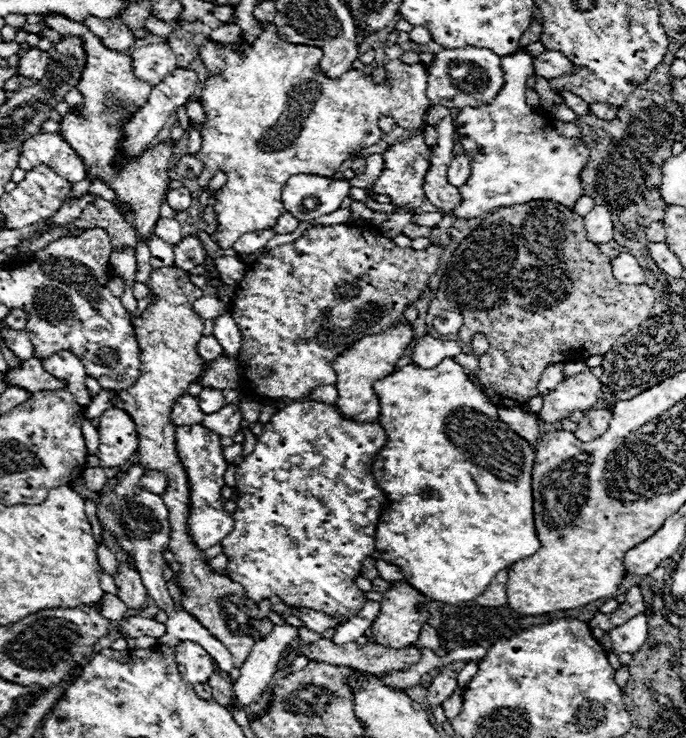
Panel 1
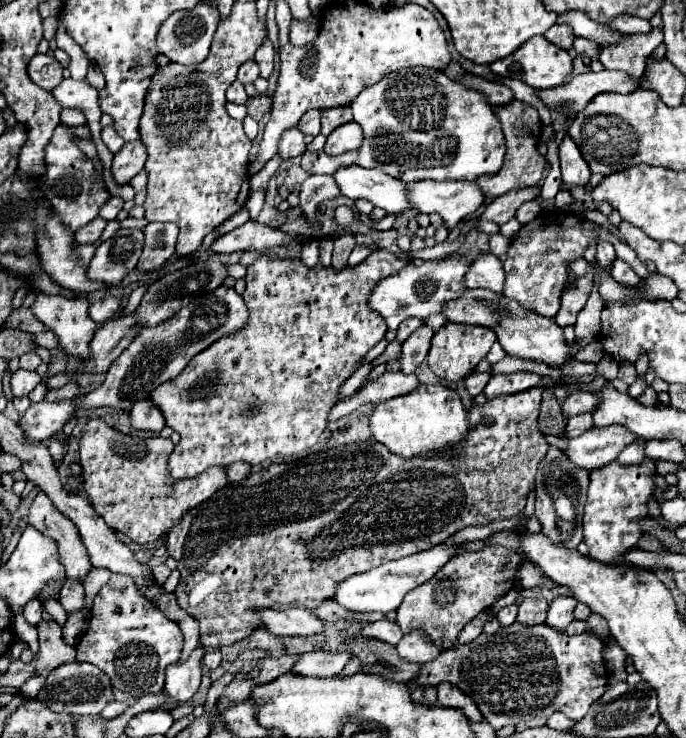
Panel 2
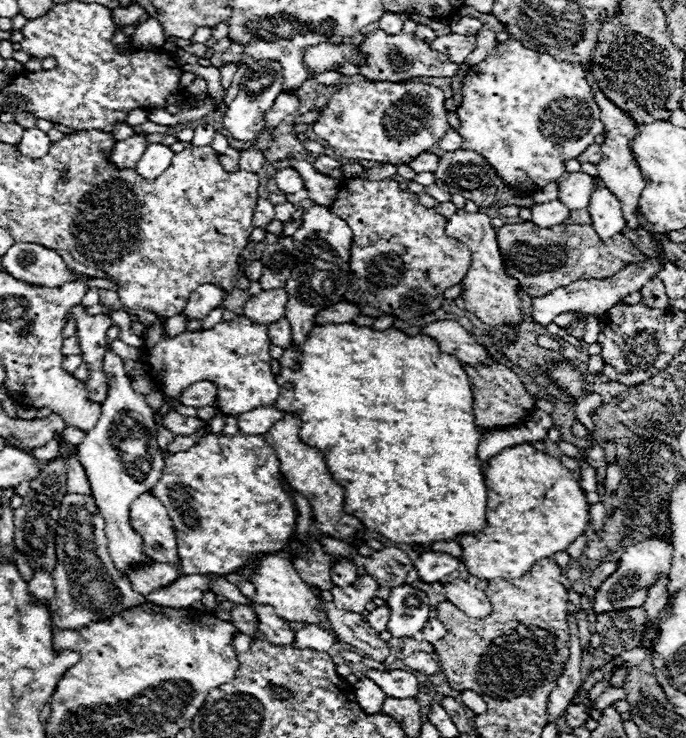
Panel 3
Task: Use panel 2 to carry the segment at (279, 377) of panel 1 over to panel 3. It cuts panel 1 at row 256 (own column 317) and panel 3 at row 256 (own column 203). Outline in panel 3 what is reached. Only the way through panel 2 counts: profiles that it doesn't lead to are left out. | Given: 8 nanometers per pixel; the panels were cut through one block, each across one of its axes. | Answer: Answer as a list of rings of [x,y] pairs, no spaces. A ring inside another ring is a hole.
[[[346,178],[340,186],[336,200],[330,204],[330,212],[350,224],[354,238],[350,248],[350,268],[352,268],[352,298],[360,298],[370,304],[370,310],[362,310],[366,316],[392,314],[398,320],[418,318],[438,310],[444,302],[442,292],[450,286],[460,284],[470,268],[472,252],[466,244],[456,238],[446,236],[446,218],[436,214],[434,208],[424,208],[416,194],[400,190],[396,180],[370,182],[366,178]]]

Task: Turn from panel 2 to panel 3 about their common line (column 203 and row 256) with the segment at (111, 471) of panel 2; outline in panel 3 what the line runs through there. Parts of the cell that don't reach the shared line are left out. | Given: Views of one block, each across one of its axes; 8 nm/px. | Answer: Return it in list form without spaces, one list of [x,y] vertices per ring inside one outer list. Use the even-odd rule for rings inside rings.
[[[456,210],[456,214],[448,218],[446,234],[450,238],[464,242],[472,252],[472,264],[470,264],[468,276],[462,280],[462,298],[464,298],[466,310],[474,312],[478,320],[482,320],[490,328],[520,324],[524,320],[522,310],[520,310],[522,306],[520,282],[506,274],[502,254],[496,242],[496,228],[492,228],[490,216],[480,214],[480,212],[468,214],[464,210]]]

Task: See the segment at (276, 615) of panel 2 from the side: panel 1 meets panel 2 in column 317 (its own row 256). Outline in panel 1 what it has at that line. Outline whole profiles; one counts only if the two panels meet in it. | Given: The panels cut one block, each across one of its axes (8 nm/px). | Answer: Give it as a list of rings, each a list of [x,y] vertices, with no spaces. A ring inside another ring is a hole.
[[[622,252],[612,260],[612,270],[614,270],[616,280],[622,284],[642,284],[644,282],[644,270],[636,262],[636,258],[628,252]]]

